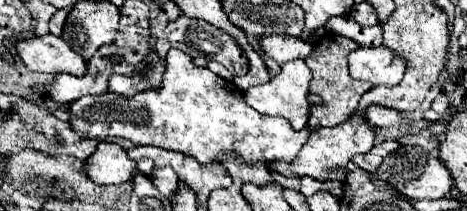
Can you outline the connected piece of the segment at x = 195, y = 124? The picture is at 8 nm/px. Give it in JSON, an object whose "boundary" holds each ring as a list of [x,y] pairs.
{"boundary":[[[171,49],[167,53],[167,69],[163,75],[163,85],[159,89],[143,91],[129,99],[119,97],[115,93],[81,97],[79,101],[73,101],[69,105],[67,123],[81,139],[103,141],[107,137],[123,137],[123,139],[129,139],[133,145],[155,145],[155,147],[179,151],[183,155],[197,159],[199,163],[217,161],[217,155],[223,151],[233,151],[237,157],[241,157],[247,163],[259,163],[259,161],[271,163],[273,159],[293,161],[295,153],[299,153],[301,145],[309,137],[309,127],[301,131],[293,131],[287,119],[261,115],[249,105],[245,105],[243,93],[231,81],[217,77],[207,67],[195,67],[193,59],[179,49]]]}

